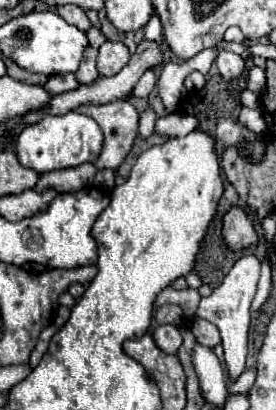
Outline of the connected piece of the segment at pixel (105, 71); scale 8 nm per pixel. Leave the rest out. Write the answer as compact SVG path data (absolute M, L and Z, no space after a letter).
M106 41L98 49L98 73L100 73L100 77L116 75L128 61L130 61L130 53L128 53L128 47L124 43Z

